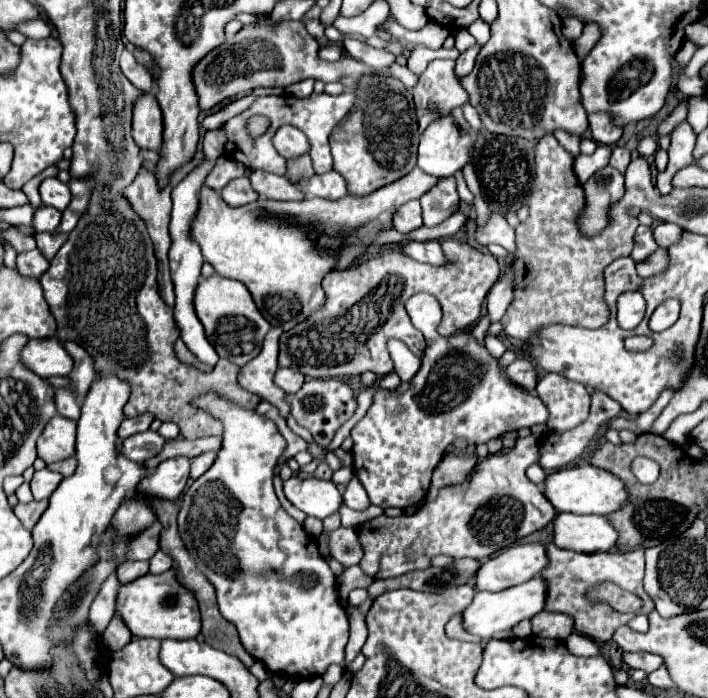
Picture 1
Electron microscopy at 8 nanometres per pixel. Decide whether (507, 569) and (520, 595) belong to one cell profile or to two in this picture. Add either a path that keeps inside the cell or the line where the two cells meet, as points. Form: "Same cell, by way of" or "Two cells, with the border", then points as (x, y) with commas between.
Two cells, with the border (475, 592), (503, 591), (504, 589), (509, 589), (510, 587), (521, 585), (522, 583), (525, 583), (526, 581), (529, 581), (530, 579), (539, 576)

